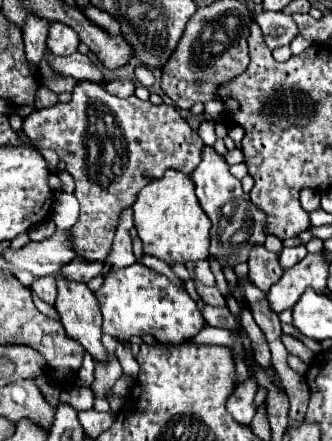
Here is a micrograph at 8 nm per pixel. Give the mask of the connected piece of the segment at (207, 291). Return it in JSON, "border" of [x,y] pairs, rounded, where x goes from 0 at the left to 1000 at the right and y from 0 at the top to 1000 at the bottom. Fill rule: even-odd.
{"border":[[[587,637],[587,651],[599,673],[611,678],[617,692],[642,692],[642,696],[666,696],[666,692],[678,692],[678,678],[672,678],[672,669],[660,664],[654,651],[623,653],[596,637]]]}

